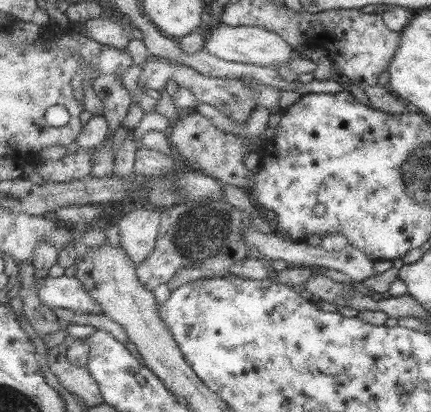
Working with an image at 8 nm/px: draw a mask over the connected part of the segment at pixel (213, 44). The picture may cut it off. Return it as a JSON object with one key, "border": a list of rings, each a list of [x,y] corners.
{"border":[[[223,24],[208,32],[208,35],[205,36],[204,49],[227,62],[276,68],[281,65],[289,65],[293,52],[296,52],[281,35],[265,27],[231,27]]]}

